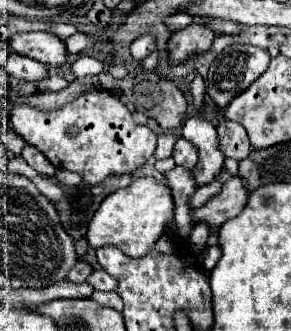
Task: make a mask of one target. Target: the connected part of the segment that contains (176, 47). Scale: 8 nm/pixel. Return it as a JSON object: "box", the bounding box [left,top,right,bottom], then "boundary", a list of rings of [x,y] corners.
{"box":[169,20,215,64],"boundary":[[[197,20],[195,26],[191,24],[183,30],[177,30],[169,40],[169,52],[171,52],[173,64],[183,62],[189,54],[205,52],[211,46],[213,36],[215,36],[215,32],[201,26],[201,20]]]}

